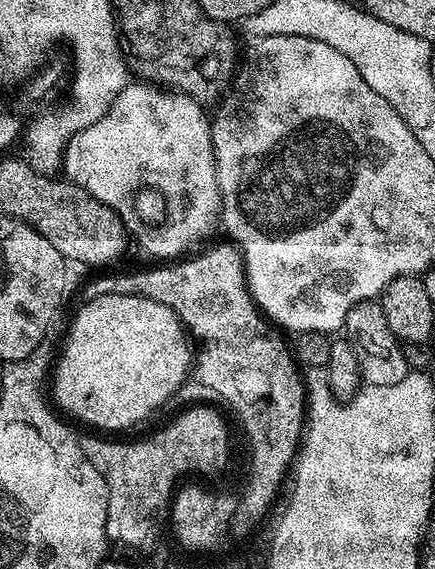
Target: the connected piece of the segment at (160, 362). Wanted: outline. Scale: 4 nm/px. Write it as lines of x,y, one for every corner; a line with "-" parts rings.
102,296
86,301
75,316
59,369
54,369
55,396
71,416
92,424
92,429
131,428
138,420
155,412
183,384
193,368
193,352
187,349
183,321
168,304
158,304
140,296

